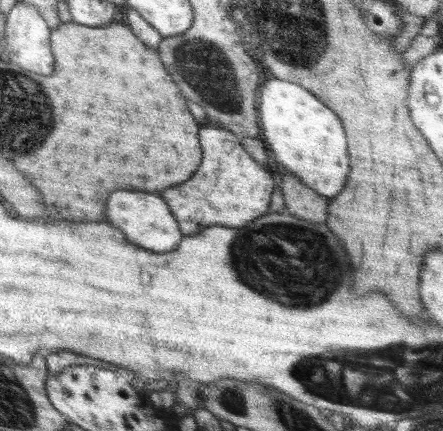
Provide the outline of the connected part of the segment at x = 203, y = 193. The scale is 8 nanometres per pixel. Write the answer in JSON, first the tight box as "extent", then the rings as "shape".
{"extent":[160,124,278,236],"shape":[[[212,124],[200,128],[200,144],[204,156],[194,176],[174,188],[160,192],[178,221],[183,236],[200,234],[213,225],[242,227],[267,214],[272,191],[278,185],[277,176],[254,160],[242,148],[240,138],[225,128]]]}

